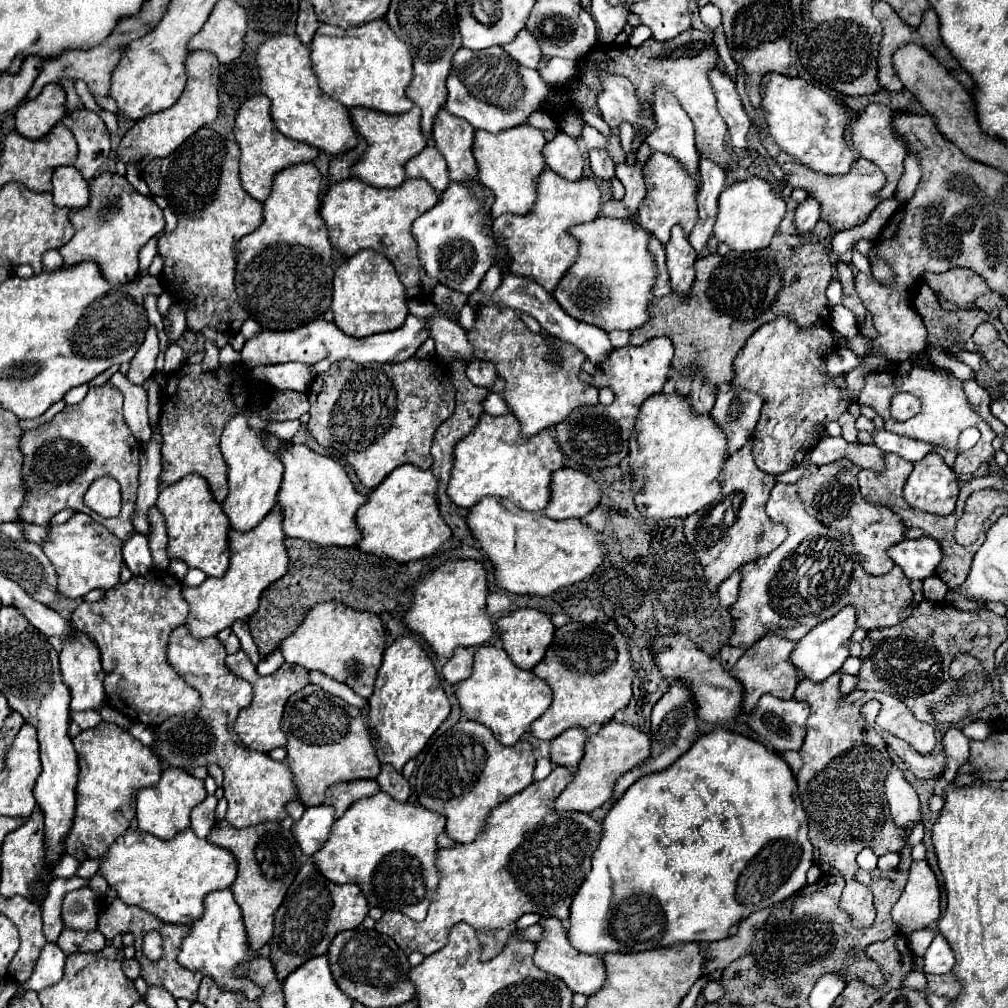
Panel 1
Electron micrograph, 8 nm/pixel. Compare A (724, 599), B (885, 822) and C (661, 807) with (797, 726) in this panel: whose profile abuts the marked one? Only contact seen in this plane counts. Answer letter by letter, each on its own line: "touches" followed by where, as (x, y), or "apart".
A: apart
B: touches (805, 720)
C: touches (767, 746)

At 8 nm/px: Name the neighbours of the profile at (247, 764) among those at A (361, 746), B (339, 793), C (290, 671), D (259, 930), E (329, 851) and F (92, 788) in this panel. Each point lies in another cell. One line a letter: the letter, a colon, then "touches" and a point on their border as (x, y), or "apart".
A: touches (293, 779)
B: apart
C: touches (243, 708)
D: touches (250, 825)
E: apart
F: touches (157, 756)

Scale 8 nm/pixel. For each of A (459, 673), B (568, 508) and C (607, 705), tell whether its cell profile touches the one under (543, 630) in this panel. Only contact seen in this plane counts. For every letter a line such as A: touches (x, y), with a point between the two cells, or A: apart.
A: apart
B: apart
C: touches (543, 655)

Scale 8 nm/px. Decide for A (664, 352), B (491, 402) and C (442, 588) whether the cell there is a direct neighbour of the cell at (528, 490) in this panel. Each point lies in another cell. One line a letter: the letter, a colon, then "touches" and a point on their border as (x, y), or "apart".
A: touches (558, 447)
B: touches (495, 415)
C: apart

